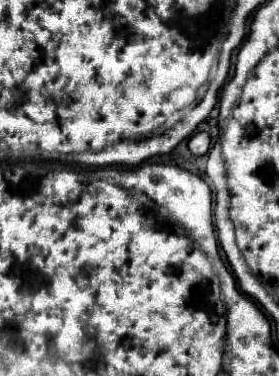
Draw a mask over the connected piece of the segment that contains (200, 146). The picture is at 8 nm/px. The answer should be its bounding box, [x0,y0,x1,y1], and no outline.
[188,133,210,155]

